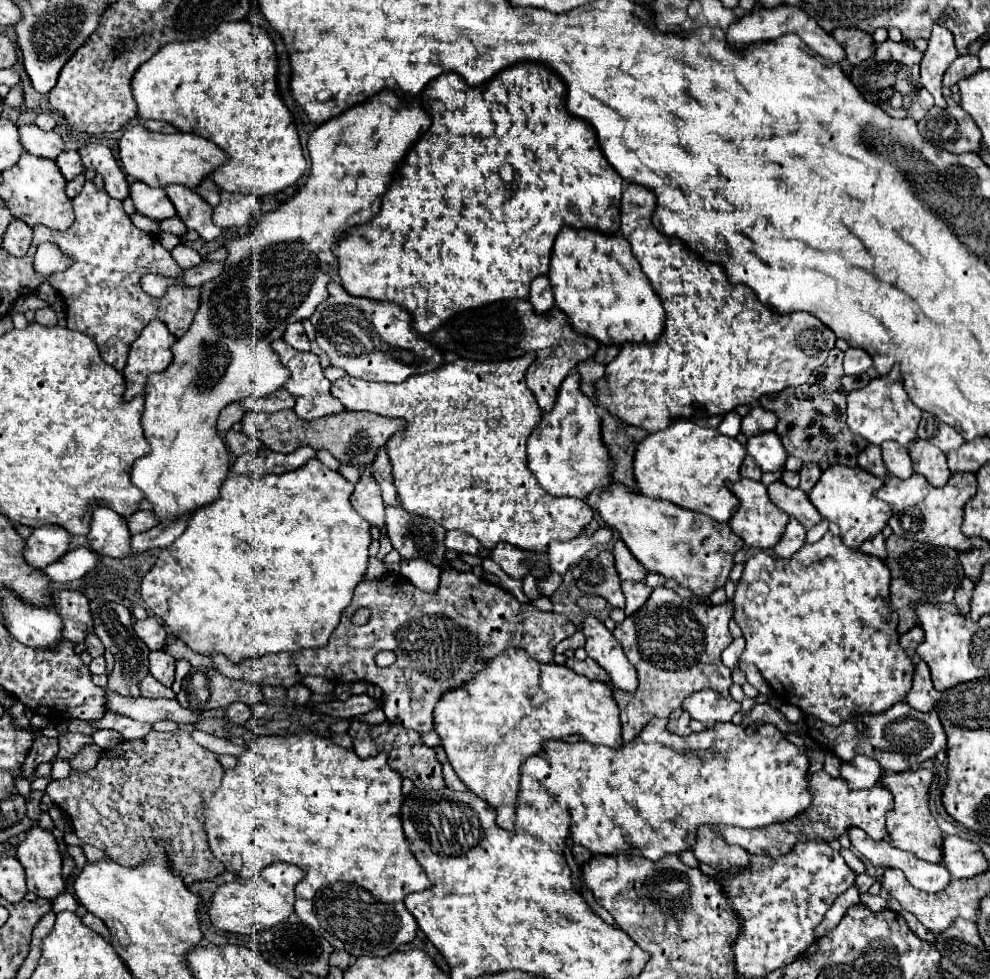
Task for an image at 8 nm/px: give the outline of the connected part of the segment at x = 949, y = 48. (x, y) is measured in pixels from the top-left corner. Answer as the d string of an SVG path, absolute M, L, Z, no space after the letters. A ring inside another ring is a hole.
M936 25L932 29L932 37L928 41L928 49L922 59L922 85L932 93L938 107L946 107L944 95L942 95L942 77L944 71L952 65L952 61L958 57L958 51L954 47L954 37L946 27Z

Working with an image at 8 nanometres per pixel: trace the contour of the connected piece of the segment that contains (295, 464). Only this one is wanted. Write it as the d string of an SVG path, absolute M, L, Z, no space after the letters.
M300 447L294 453L288 453L288 455L274 453L269 450L262 454L266 457L266 467L270 469L270 473L276 475L280 475L284 471L300 469L302 463L308 463L308 459L316 459L316 451L312 447Z

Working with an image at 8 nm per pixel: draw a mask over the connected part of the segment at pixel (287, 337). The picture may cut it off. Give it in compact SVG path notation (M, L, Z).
M292 323L292 325L288 325L288 329L286 329L286 333L284 333L282 339L284 339L288 345L292 345L294 349L298 349L298 351L310 351L310 341L308 341L308 337L306 337L306 333L304 333L302 323Z

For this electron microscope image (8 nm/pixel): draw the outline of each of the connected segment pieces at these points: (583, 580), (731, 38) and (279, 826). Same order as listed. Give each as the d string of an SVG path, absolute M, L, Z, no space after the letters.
M610 551L598 553L576 581L584 595L604 597L612 607L624 607L624 593L620 589L620 579L614 569L614 557Z
M784 5L784 7L774 7L774 9L760 9L760 11L752 11L744 17L740 17L740 21L732 23L732 27L728 29L728 43L734 45L734 47L744 47L748 43L756 43L756 41L768 41L768 39L776 39L776 37L782 37L782 35L788 35L788 33L796 33L814 53L818 53L820 57L832 61L832 63L842 63L846 53L844 53L844 47L840 43L836 43L836 39L826 33L818 23L816 19L812 19L810 15L806 15L804 9L800 7L790 7L790 5Z
M311 730L287 734L286 737L258 737L246 749L246 753L242 757L238 757L238 765L224 773L220 789L206 803L208 805L208 809L206 809L206 815L208 815L206 831L208 831L210 849L212 849L214 857L226 865L226 869L230 869L231 872L242 877L242 879L252 879L252 877L260 875L260 871L266 869L266 865L272 865L276 861L286 861L286 863L300 867L306 873L304 881L300 881L298 889L296 889L296 915L300 917L300 921L306 923L308 927L312 927L312 931L320 931L320 935L324 935L324 939L328 939L328 943L338 951L346 951L346 953L356 955L356 957L362 957L362 955L386 957L386 955L394 953L400 945L410 943L416 937L418 925L416 925L416 919L406 911L404 897L412 891L424 891L424 889L432 887L424 869L420 867L420 863L412 855L412 849L408 847L408 839L406 839L402 823L400 823L402 781L404 779L394 769L388 767L388 755L380 753L380 755L370 757L370 759L360 759L352 749L344 749L344 747L332 743L326 737L320 737Z

